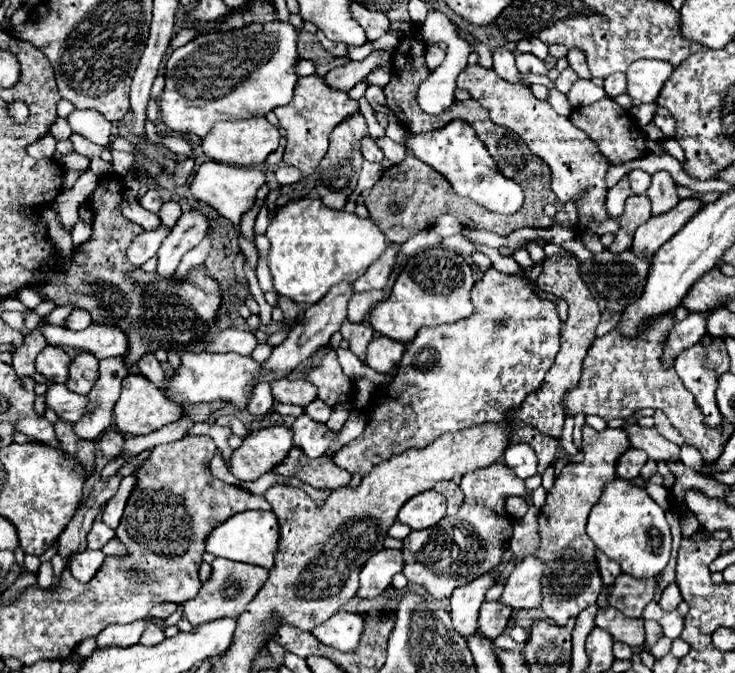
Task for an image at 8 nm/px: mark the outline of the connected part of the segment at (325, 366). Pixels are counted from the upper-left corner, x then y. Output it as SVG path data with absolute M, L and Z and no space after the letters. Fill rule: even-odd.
M329 350L323 356L321 364L315 366L307 374L307 380L317 386L319 398L325 400L329 406L335 406L337 402L343 402L343 400L351 400L351 396L349 396L349 378L343 374L343 370L337 362L335 350Z

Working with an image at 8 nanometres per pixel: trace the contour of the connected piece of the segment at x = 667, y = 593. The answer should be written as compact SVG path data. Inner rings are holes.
M673 582L673 584L669 584L669 586L663 590L659 604L665 608L665 612L671 612L671 610L675 610L675 608L679 606L681 600L683 600L683 598L681 598L681 592L679 592L677 584Z

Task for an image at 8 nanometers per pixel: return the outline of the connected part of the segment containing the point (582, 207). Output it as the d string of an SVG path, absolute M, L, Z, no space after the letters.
M479 64L467 66L459 74L457 86L469 90L471 98L479 100L479 104L489 110L489 116L495 124L515 130L527 144L527 148L551 166L551 188L559 202L567 204L575 200L579 212L577 228L581 228L581 232L597 234L599 224L609 218L605 210L605 198L609 192L607 170L611 166L605 154L599 152L597 144L593 144L593 140L589 140L589 136L581 132L581 128L573 126L569 118L559 116L547 100L535 98L527 86L509 84L507 80L501 80L493 70L485 70Z

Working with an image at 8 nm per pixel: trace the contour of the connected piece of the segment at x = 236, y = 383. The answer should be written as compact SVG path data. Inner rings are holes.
M185 352L181 356L181 368L175 370L175 376L167 386L167 396L179 404L221 400L239 410L247 410L249 400L253 396L253 386L257 386L257 382L261 378L265 378L263 362L257 362L251 356L241 356L241 354L233 354L233 352L215 354L215 356Z

